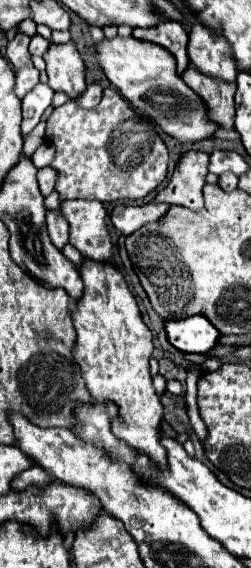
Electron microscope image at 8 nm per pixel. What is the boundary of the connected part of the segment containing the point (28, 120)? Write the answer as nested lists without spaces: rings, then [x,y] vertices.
[[[39,83],[33,91],[27,93],[27,97],[23,99],[23,123],[21,123],[23,135],[31,133],[33,127],[41,121],[41,115],[51,105],[51,99],[53,91],[49,89],[49,85],[43,83]]]

